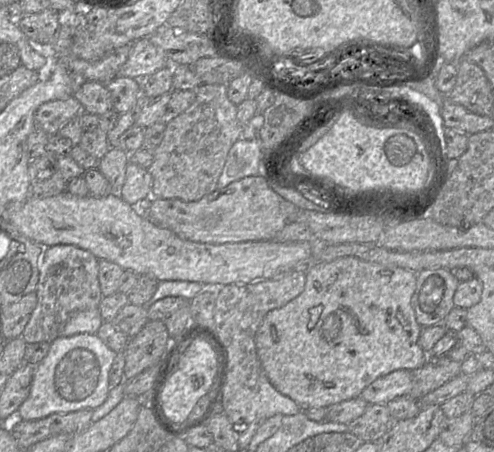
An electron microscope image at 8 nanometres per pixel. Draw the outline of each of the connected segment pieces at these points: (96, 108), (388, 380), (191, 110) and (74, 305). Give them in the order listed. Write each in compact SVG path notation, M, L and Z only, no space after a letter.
M98 81L79 83L74 97L80 102L82 112L101 116L113 109L111 93L106 84Z
M396 370L368 385L360 394L368 404L387 404L395 398L408 396L412 388L410 371Z
M201 84L195 91L195 101L166 125L163 140L153 151L154 160L147 169L153 179L151 197L197 201L214 192L229 150L242 137L244 125L237 118L237 106L228 98L227 85Z
M73 245L45 248L36 287L37 304L21 337L27 344L53 342L70 316L78 311L98 308L103 295L99 285L99 260L91 252Z

